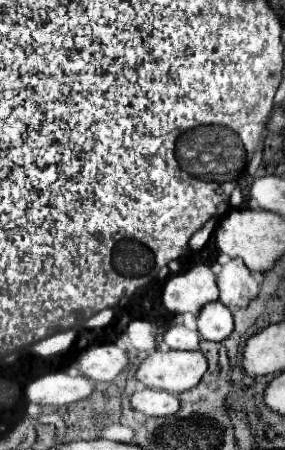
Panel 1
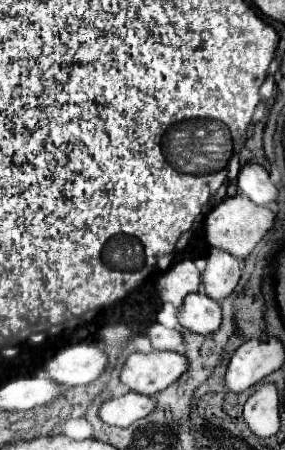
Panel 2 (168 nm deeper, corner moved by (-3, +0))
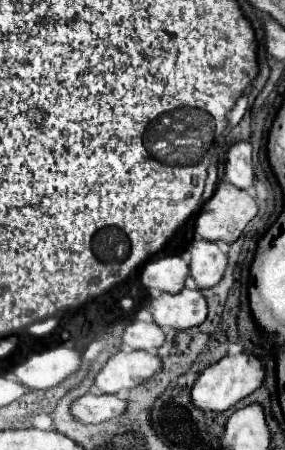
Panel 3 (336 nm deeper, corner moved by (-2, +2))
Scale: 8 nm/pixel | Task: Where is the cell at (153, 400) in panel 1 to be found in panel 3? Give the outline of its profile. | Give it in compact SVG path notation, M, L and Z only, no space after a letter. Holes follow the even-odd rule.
M86 393L70 405L70 415L76 421L84 421L90 425L90 423L102 423L108 419L116 419L124 413L124 409L126 409L126 401L120 399L118 395Z

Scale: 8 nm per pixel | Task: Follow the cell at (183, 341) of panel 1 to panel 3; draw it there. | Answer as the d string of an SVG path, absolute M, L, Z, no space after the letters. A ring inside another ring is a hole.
M144 321L128 323L120 335L122 347L140 349L140 351L148 351L148 353L156 353L158 347L164 343L164 339L166 339L166 335L158 325L144 323Z

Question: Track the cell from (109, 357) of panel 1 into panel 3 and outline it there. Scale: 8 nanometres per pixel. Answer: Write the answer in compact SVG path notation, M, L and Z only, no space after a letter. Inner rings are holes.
M54 347L34 353L22 363L12 367L16 379L28 389L50 389L78 371L82 355L70 347Z

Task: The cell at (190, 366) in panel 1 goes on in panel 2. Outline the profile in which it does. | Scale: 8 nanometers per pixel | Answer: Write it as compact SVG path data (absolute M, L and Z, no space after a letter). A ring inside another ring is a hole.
M151 351L151 353L133 353L127 357L127 363L121 369L121 383L131 391L143 395L155 395L179 381L179 375L187 371L187 357L173 351Z

